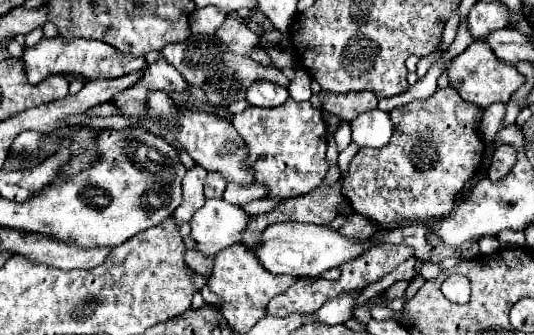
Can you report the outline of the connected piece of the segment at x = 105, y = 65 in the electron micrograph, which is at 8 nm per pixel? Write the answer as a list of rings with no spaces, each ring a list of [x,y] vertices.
[[[43,37],[37,45],[33,47],[25,47],[21,61],[25,65],[25,75],[27,81],[37,85],[41,83],[45,77],[53,75],[53,73],[75,73],[75,75],[83,75],[85,79],[113,79],[113,77],[123,77],[127,73],[133,73],[137,69],[143,69],[147,65],[145,57],[133,57],[133,55],[125,55],[117,49],[113,49],[111,45],[105,45],[103,41],[93,41],[93,39],[75,39],[75,41],[59,41],[59,37],[47,39]]]

